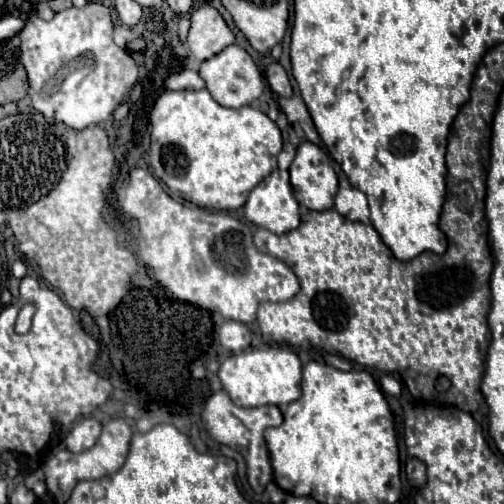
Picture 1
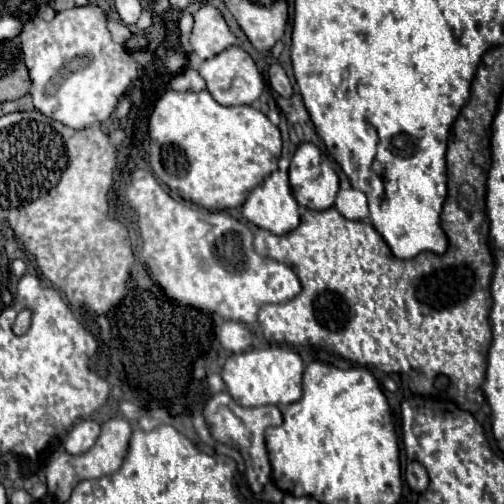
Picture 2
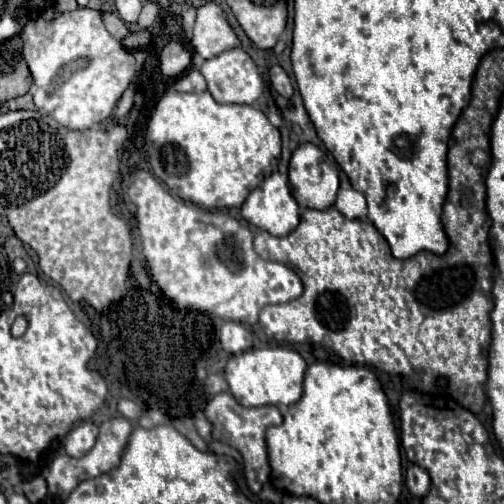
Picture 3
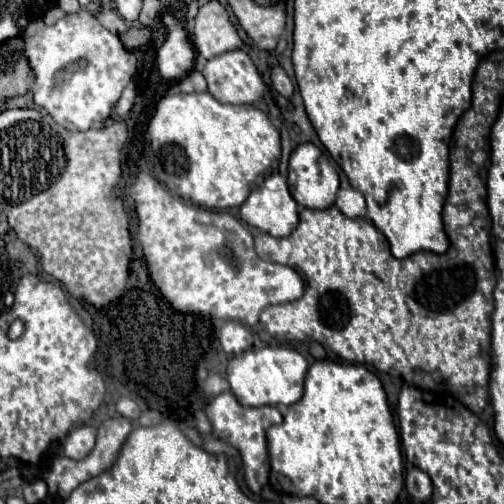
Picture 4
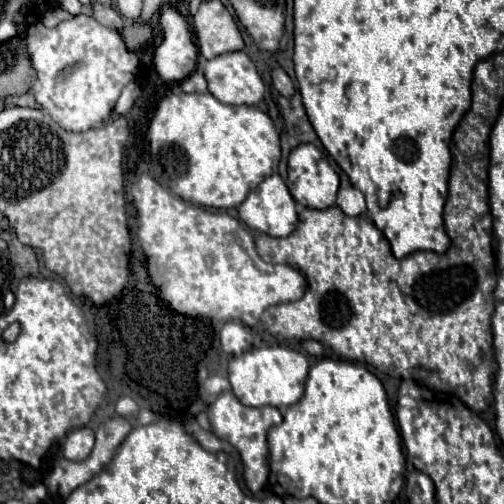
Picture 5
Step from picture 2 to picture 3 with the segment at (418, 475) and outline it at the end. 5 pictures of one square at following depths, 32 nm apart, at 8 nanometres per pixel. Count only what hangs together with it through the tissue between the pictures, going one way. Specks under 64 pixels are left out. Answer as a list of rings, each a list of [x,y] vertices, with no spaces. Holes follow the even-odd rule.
[[[410,464],[406,468],[406,486],[408,486],[408,490],[414,496],[418,496],[418,498],[426,496],[428,490],[430,490],[430,476],[428,476],[428,472],[422,466],[418,466],[418,464]]]

